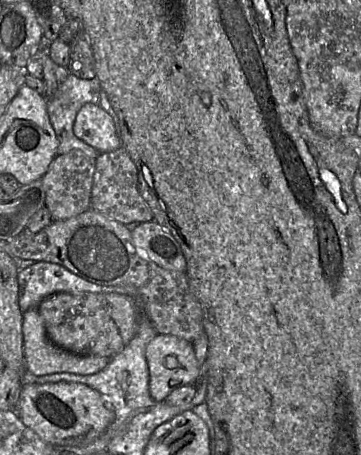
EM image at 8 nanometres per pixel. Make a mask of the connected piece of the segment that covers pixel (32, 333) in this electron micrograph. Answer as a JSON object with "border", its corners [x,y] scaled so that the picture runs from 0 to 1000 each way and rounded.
{"border":[[[108,677],[64,686],[64,758],[69,804],[78,824],[119,826],[152,820],[258,822],[285,813],[305,787],[213,778],[152,758],[133,741]]]}

